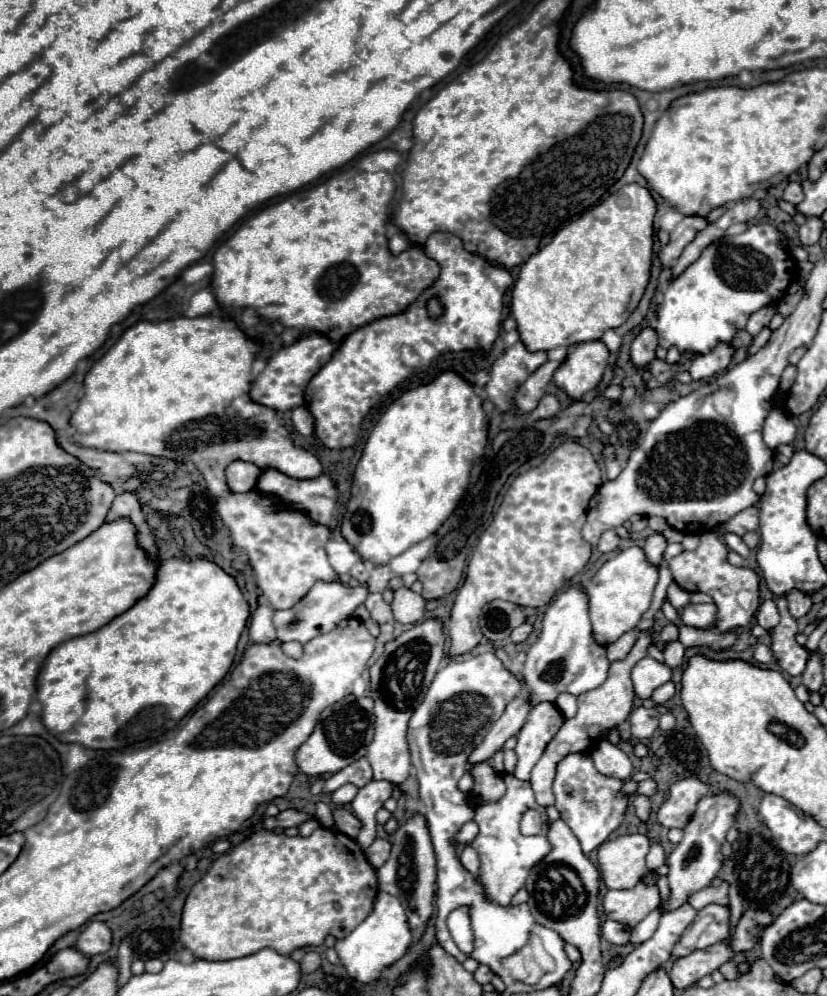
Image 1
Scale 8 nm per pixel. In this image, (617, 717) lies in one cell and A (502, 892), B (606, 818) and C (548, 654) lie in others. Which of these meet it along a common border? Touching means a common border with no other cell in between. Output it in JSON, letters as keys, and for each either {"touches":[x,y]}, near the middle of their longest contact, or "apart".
{"A":{"touches":[534,796]},"B":{"touches":[555,771]},"C":{"touches":[601,684]}}

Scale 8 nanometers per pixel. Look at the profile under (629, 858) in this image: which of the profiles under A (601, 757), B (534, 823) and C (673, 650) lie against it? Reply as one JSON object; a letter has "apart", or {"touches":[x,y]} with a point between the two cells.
{"A":"apart","B":"apart","C":"apart"}

